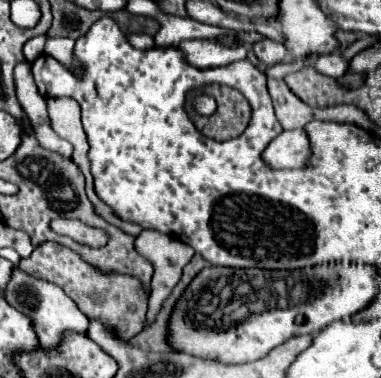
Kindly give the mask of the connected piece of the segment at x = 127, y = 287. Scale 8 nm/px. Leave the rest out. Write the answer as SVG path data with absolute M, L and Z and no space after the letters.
M46 242L36 246L30 258L20 260L20 270L40 276L48 282L58 284L86 316L100 316L100 320L108 320L114 326L114 332L120 332L120 338L132 338L144 328L144 318L148 310L150 290L142 286L136 276L120 274L120 272L100 272L96 266L84 262L76 252L58 242Z

